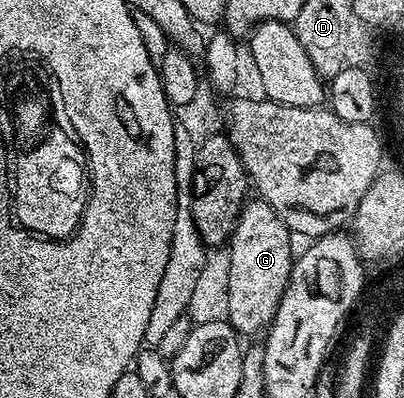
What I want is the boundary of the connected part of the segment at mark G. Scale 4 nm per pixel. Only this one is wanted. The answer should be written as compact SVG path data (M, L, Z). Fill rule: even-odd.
M259 196L245 201L226 246L226 251L228 250L226 297L230 300L227 321L235 328L237 335L256 334L259 330L261 333L272 325L291 275L294 261L292 241L294 241L292 231L280 219L278 212L270 208L268 202Z

